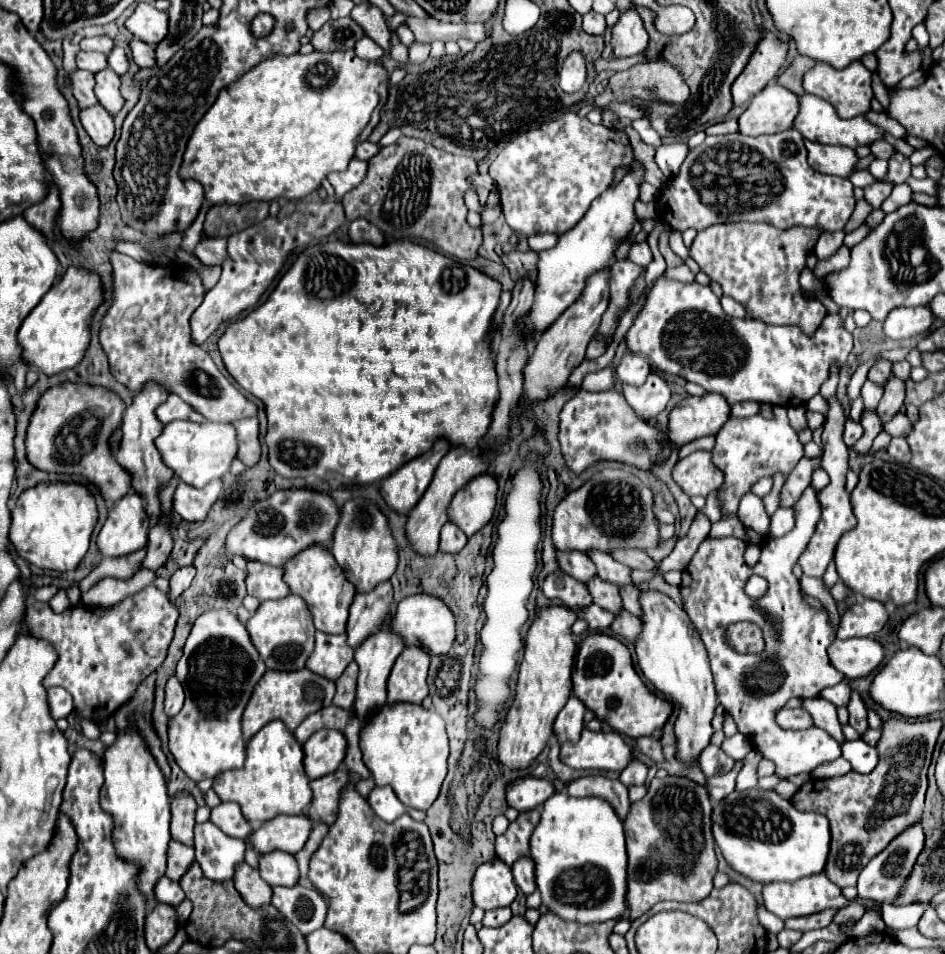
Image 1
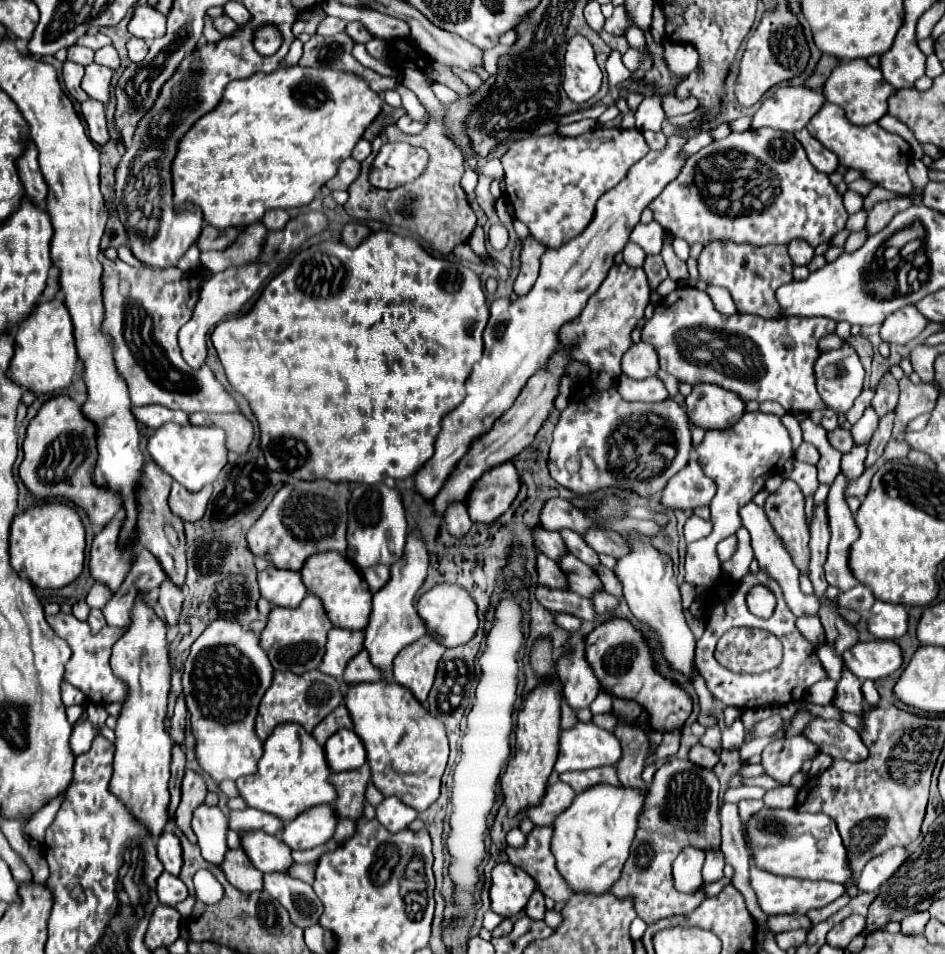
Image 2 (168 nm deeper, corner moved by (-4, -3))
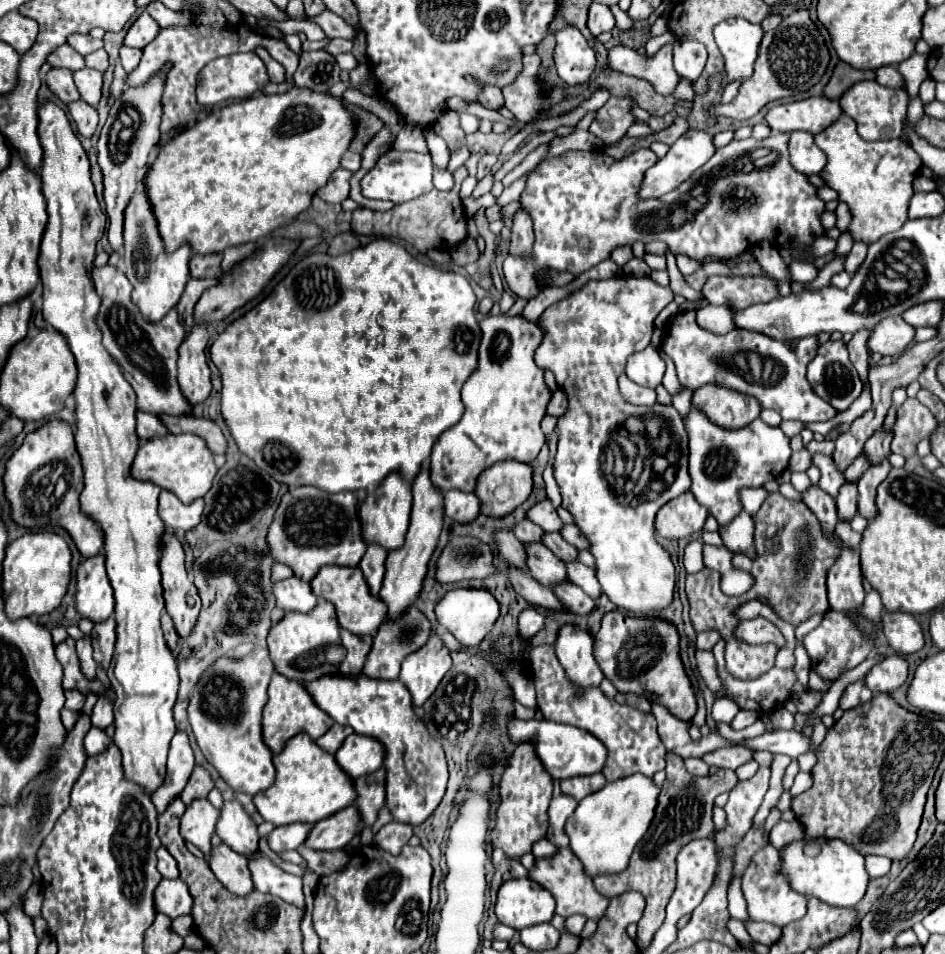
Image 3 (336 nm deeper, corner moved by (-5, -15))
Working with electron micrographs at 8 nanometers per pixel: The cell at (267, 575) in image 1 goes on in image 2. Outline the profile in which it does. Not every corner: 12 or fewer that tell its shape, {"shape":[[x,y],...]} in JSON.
{"shape":[[275,565],[257,573],[261,597],[297,607],[307,595],[301,575]]}

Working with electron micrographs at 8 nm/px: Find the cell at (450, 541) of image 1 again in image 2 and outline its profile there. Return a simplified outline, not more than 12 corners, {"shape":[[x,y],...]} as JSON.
{"shape":[[465,503],[451,505],[447,531],[461,539],[473,527]]}

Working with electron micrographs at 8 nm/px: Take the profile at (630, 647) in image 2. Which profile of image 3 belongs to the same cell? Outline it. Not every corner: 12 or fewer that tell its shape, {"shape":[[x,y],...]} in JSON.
{"shape":[[608,611],[594,657],[618,691],[696,713],[680,635]]}

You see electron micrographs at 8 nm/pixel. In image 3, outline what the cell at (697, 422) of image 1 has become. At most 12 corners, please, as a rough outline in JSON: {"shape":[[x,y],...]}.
{"shape":[[720,385],[696,389],[692,403],[724,429],[740,429],[762,411],[752,395]]}

